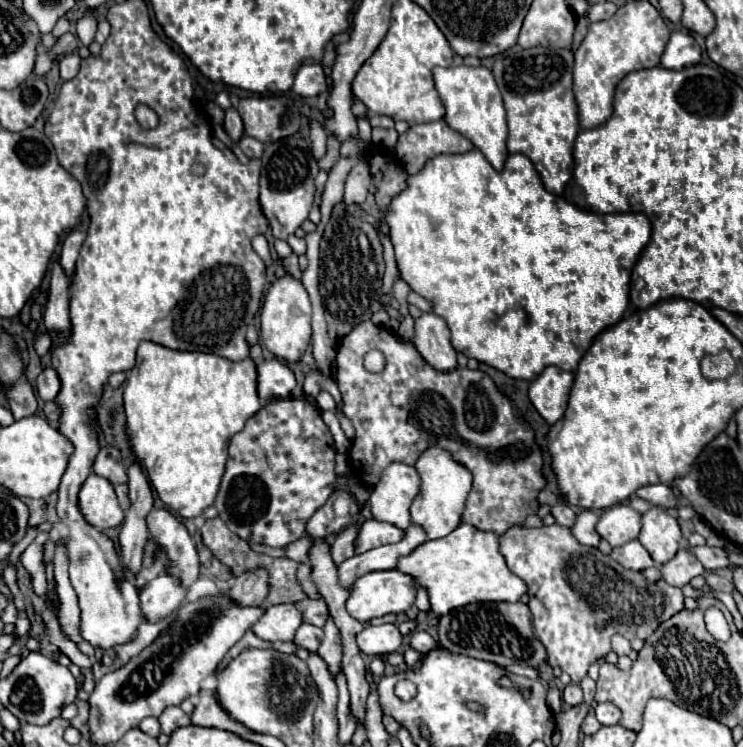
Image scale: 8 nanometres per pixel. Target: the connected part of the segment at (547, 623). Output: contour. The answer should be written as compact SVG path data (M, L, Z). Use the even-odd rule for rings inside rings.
M556 523L540 529L514 525L498 537L498 543L508 569L528 585L528 607L534 617L534 635L544 643L548 651L548 663L552 667L558 665L564 673L568 673L572 677L572 683L580 683L586 677L590 663L610 651L610 637L614 633L620 633L628 639L634 635L646 639L662 621L684 609L682 589L672 587L662 579L648 583L642 573L622 569L622 565L612 561L608 555L602 555L598 549L580 545L568 527Z

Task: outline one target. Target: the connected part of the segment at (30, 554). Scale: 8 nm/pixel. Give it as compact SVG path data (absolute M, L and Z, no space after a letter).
M40 531L38 537L26 547L26 551L20 557L20 563L30 573L34 593L42 599L46 595L46 573L44 573L44 565L42 565L42 551L44 551L46 541L48 541L48 533Z

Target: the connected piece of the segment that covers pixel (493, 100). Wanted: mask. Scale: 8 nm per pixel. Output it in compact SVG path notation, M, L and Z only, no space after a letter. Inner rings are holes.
M434 67L434 81L436 89L444 101L446 107L446 123L466 135L476 149L484 153L484 157L492 163L494 169L502 169L504 159L508 157L506 149L506 137L508 137L508 125L506 125L506 111L502 105L500 91L496 87L494 75L486 67Z

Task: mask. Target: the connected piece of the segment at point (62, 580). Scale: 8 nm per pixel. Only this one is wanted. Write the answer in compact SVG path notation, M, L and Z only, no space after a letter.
M58 545L56 555L54 555L54 579L56 579L56 595L58 595L56 617L60 623L60 629L66 639L74 641L78 649L92 659L94 647L80 635L80 607L78 607L76 593L68 579L68 555L66 555L64 545Z

